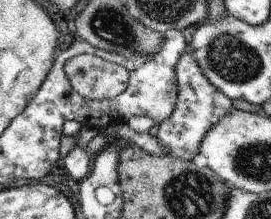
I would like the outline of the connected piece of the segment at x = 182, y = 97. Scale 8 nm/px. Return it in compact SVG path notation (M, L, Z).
M184 52L182 58L178 62L178 106L175 107L174 114L167 119L165 124L160 125L158 130L159 140L163 140L163 144L167 144L167 152L169 155L181 158L183 160L192 161L201 151L203 139L209 134L210 130L233 109L231 98L222 93L218 88L211 84L210 79L203 72L202 66L193 60L193 55Z

